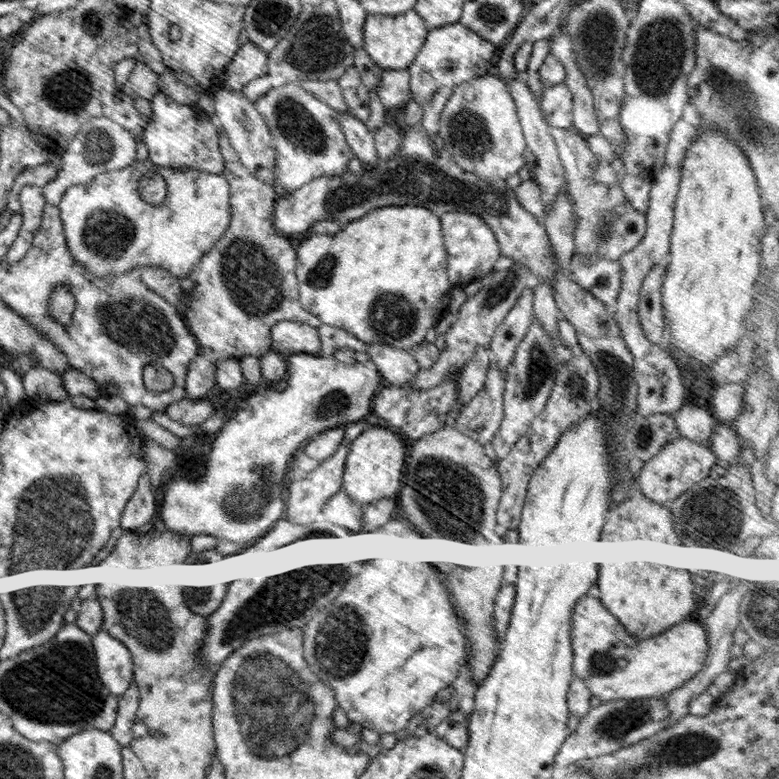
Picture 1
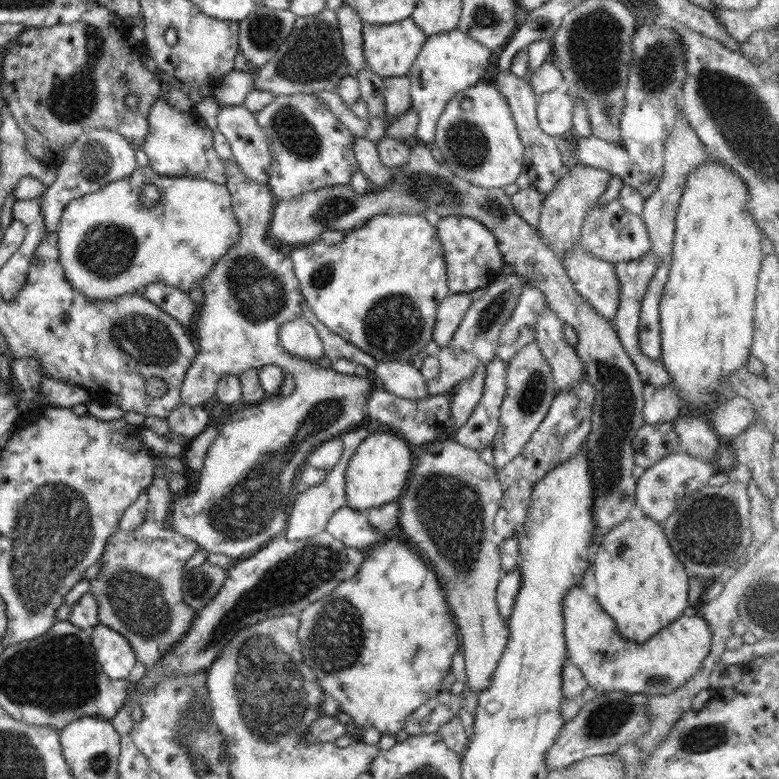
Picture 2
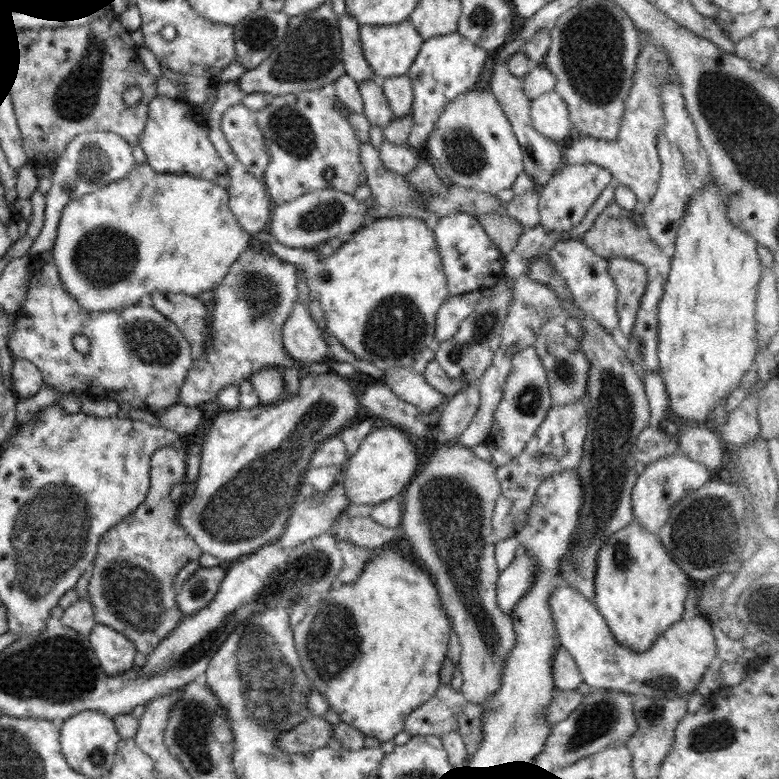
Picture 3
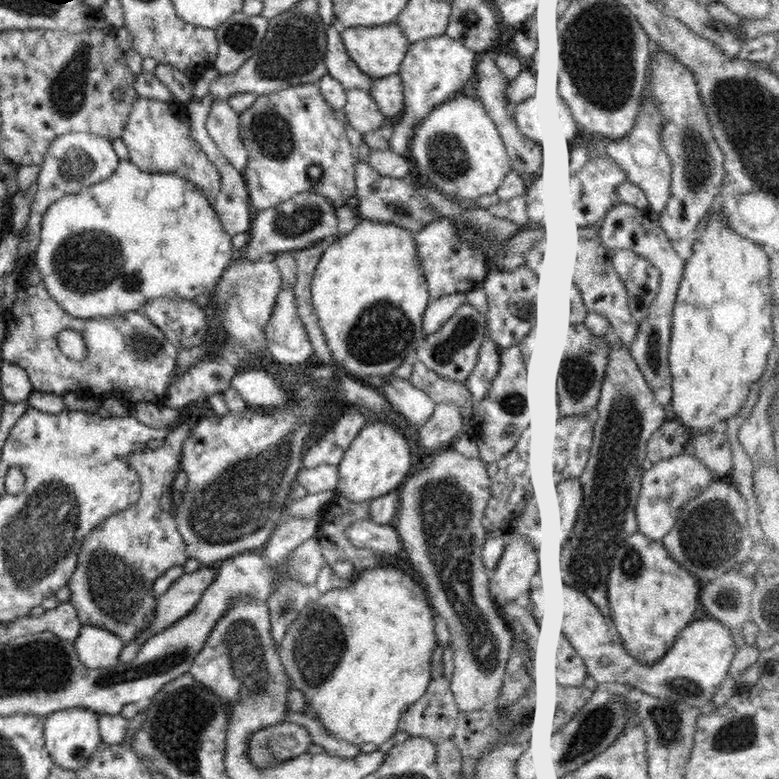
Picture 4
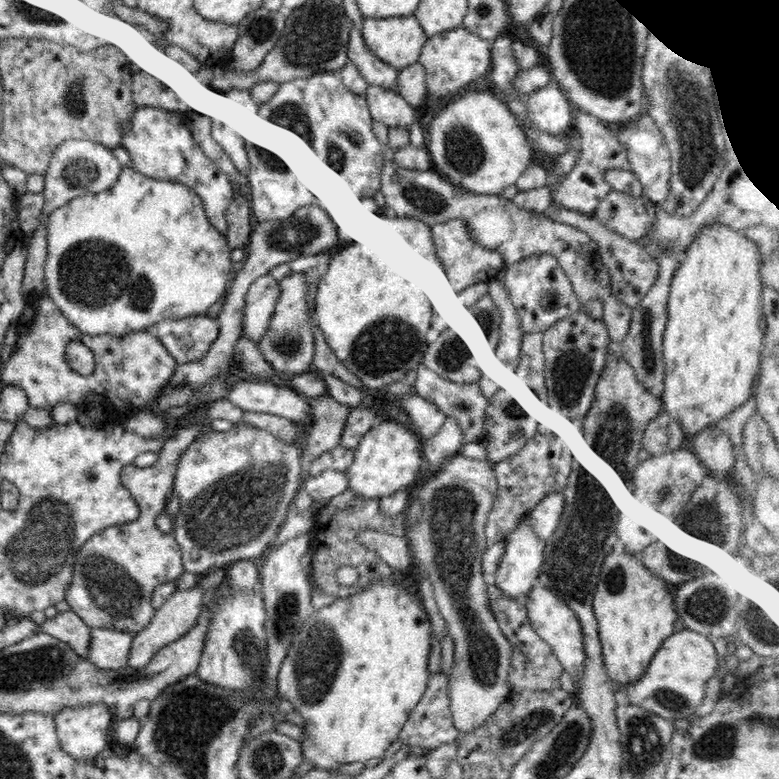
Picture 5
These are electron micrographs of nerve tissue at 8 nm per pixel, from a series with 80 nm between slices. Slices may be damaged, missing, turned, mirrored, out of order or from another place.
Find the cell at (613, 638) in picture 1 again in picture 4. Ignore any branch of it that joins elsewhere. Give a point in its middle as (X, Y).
(700, 660)

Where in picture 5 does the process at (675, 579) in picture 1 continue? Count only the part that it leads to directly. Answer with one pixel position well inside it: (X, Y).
(635, 610)

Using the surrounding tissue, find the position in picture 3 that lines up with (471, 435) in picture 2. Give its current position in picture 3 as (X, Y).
(471, 435)

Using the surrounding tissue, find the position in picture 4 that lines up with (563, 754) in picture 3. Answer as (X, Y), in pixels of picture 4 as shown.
(573, 754)

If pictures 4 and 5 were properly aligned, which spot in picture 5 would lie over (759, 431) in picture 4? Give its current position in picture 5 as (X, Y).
(757, 421)

